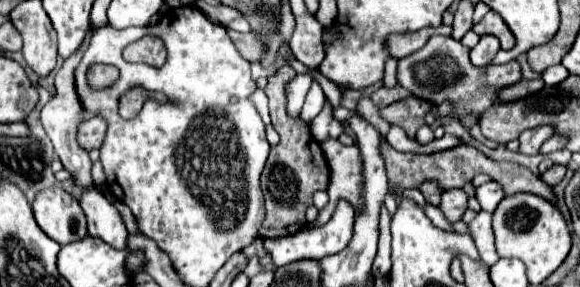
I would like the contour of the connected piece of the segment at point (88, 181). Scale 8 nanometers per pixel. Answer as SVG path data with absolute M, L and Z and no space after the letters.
M88 33L88 37L86 37L86 41L82 43L82 47L80 47L74 55L70 55L70 57L64 61L64 65L60 67L60 71L58 71L56 77L54 77L56 95L42 107L42 125L44 125L48 137L50 137L52 145L54 145L54 151L56 151L56 155L60 157L64 169L72 173L74 183L76 183L78 187L82 187L82 189L90 189L90 187L92 187L92 177L90 177L92 161L90 161L88 153L82 151L82 149L78 147L78 143L76 143L76 129L78 129L78 125L82 123L82 117L80 117L80 115L82 115L82 105L80 105L78 95L76 95L76 89L74 89L74 69L76 69L76 65L80 63L80 57L82 57L82 53L84 53L88 41L90 41L90 33Z

